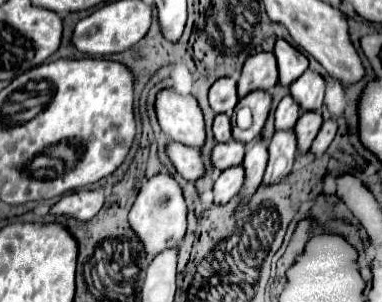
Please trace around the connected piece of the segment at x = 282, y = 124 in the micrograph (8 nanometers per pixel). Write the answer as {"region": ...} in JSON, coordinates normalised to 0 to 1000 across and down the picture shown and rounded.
{"region":[[[746,318],[736,338],[730,338],[730,351],[725,351],[725,364],[720,364],[720,424],[725,430],[741,430],[741,424],[767,424],[772,417],[772,404],[777,404],[777,391],[783,391],[783,344],[772,338],[772,325],[767,318]]]}

